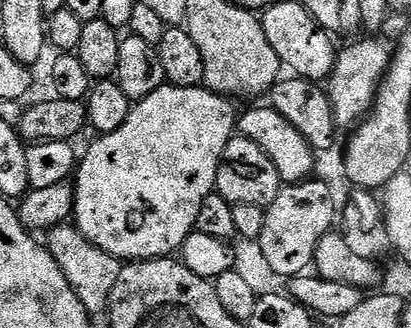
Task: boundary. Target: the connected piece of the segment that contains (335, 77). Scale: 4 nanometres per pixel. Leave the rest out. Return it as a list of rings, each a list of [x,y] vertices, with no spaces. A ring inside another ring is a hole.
[[[376,38],[352,40],[348,47],[341,49],[336,56],[336,63],[332,74],[326,79],[328,100],[332,105],[332,112],[337,127],[348,132],[360,125],[372,109],[376,100],[376,92],[384,80],[384,73],[388,70],[390,61],[390,46],[387,41]],[[360,41],[361,42],[356,42]]]

